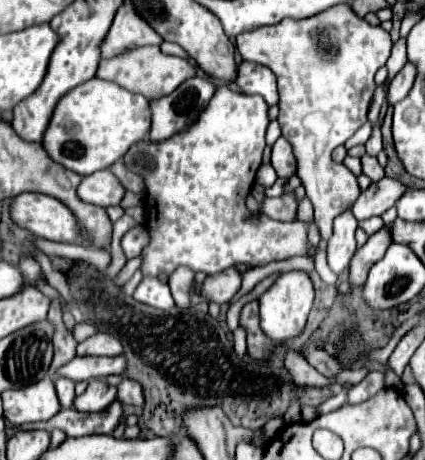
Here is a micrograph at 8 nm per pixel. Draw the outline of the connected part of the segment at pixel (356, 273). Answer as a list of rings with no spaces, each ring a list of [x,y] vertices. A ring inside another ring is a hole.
[[[383,227],[381,231],[371,235],[361,249],[357,249],[357,253],[351,261],[351,267],[349,267],[351,287],[361,287],[365,283],[371,265],[377,263],[385,255],[389,245],[391,245],[391,235],[389,235],[389,229]]]

